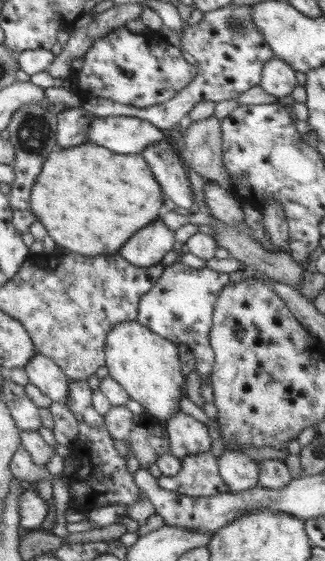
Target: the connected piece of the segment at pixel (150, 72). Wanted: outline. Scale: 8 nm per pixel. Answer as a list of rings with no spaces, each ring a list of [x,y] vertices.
[[[125,26],[114,28],[97,37],[82,56],[80,68],[73,69],[70,77],[73,78],[73,82],[77,82],[76,92],[82,101],[103,97],[137,108],[147,108],[172,99],[197,75],[197,68],[183,58],[181,49],[170,45],[160,32],[133,33]]]

